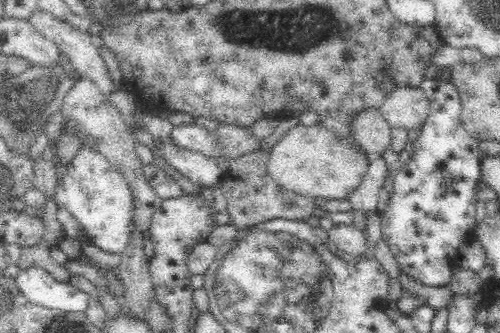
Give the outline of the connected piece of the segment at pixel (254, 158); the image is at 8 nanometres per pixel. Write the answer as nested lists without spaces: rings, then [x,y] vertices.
[[[263,149],[253,150],[229,161],[221,182],[221,193],[227,199],[226,212],[229,213],[228,224],[239,230],[248,230],[253,225],[270,219],[307,219],[313,215],[319,200],[311,196],[302,196],[281,187],[267,174],[269,152]]]

